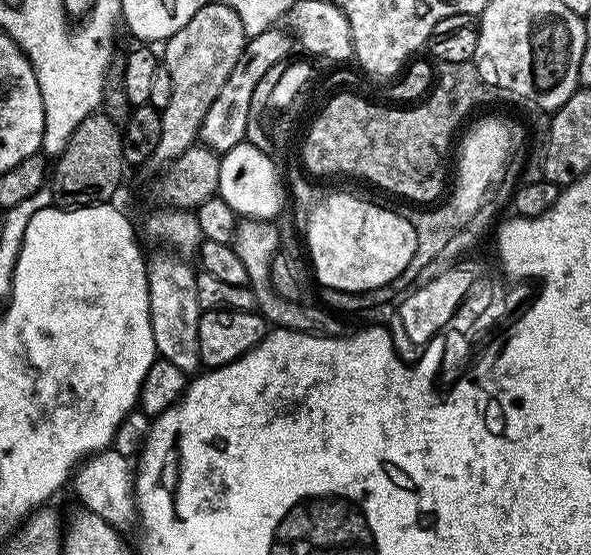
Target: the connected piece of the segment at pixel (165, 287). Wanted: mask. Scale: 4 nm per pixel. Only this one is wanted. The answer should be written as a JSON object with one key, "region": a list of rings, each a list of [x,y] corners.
{"region":[[[167,254],[147,260],[150,329],[154,333],[156,354],[186,373],[196,373],[202,367],[198,353],[198,321],[202,308],[198,305],[196,271],[179,254]]]}

